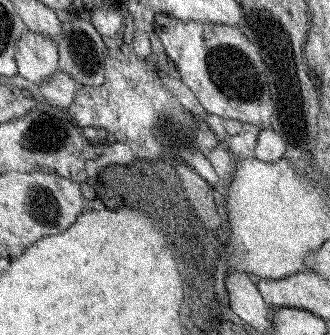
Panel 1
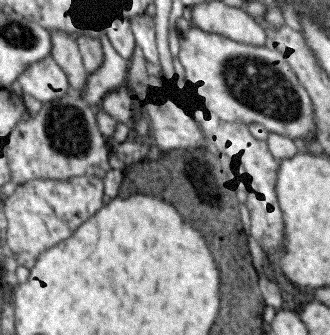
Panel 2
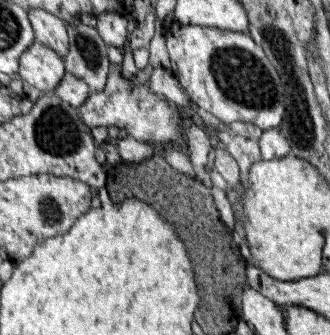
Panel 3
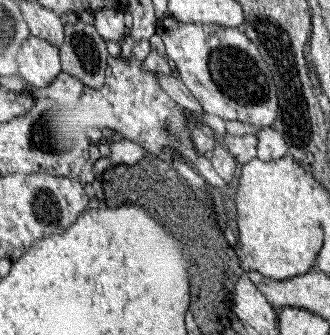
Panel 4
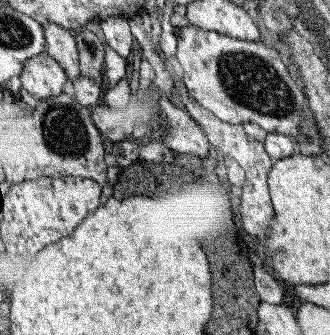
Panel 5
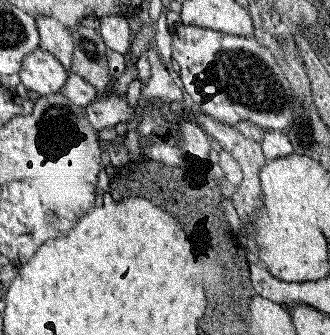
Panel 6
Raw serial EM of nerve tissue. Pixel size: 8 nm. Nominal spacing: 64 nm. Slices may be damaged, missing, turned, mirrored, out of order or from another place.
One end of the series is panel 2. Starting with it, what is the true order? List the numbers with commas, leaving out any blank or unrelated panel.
2, 5, 6, 3, 4, 1

